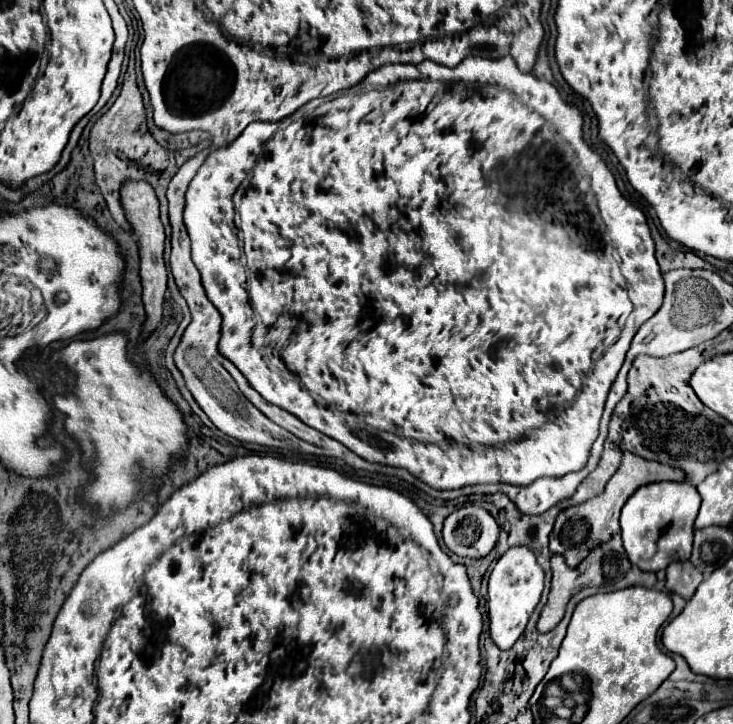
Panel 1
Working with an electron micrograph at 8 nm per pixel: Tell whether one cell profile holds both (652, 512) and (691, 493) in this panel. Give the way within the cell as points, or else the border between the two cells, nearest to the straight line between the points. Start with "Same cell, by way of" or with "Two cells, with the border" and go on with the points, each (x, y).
Same cell, by way of (673, 497)

